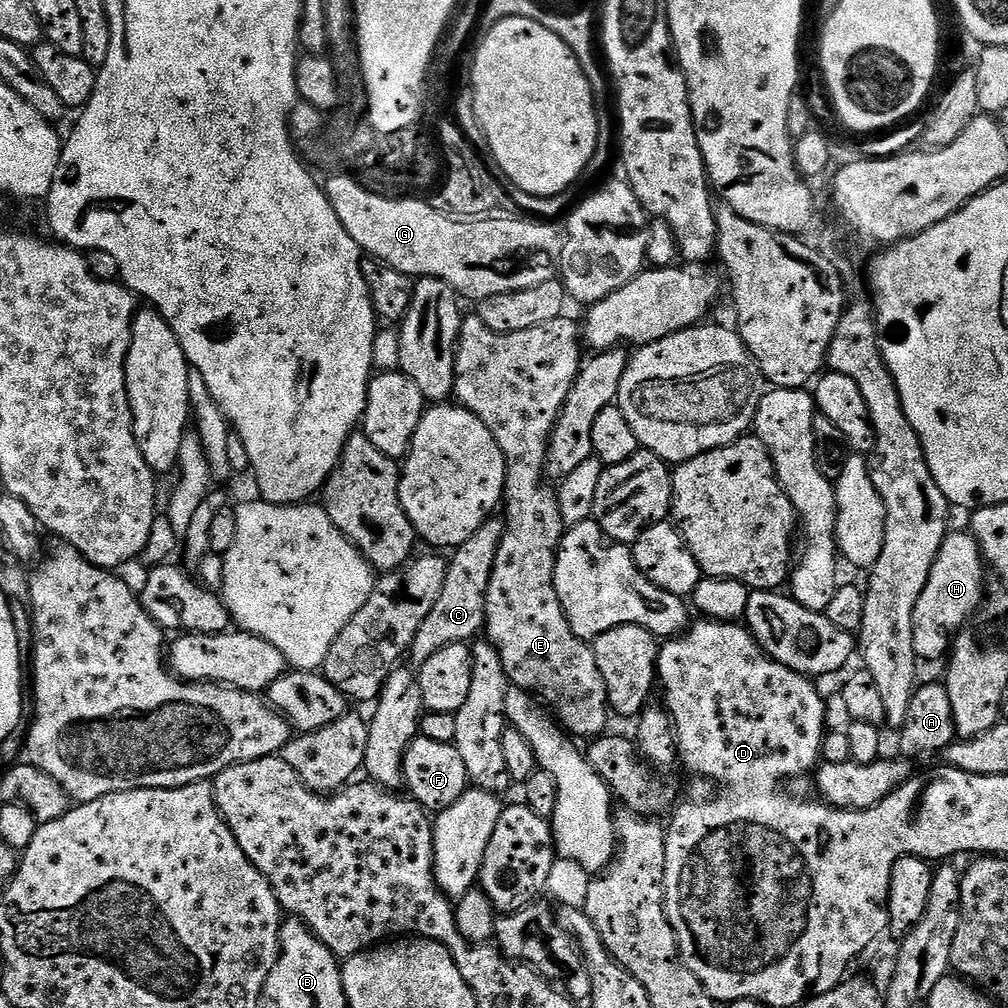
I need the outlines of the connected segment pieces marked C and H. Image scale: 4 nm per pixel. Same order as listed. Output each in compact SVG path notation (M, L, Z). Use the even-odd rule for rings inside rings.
M489 518L485 524L478 526L478 530L474 530L474 534L470 534L470 538L466 538L466 542L462 542L451 553L442 594L438 594L434 610L426 614L426 622L418 626L418 634L412 639L410 660L412 656L413 665L419 666L430 662L430 658L434 658L434 654L438 654L438 650L446 646L475 641L485 631L484 607L488 605L490 574L494 570L498 546L503 537L503 519Z
M966 530L949 531L931 567L926 590L914 608L914 648L919 659L938 660L947 655L952 642L948 632L961 629L982 600L984 572L986 576L986 564L976 537Z

